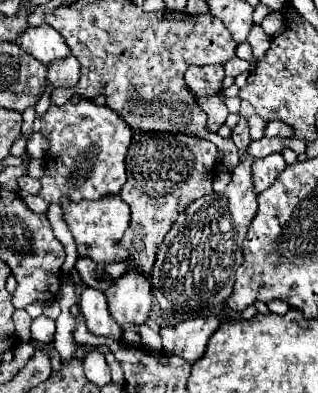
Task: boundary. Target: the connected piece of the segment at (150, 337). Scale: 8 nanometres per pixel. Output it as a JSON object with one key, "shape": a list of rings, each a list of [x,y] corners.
{"shape":[[[139,325],[139,327],[137,327],[137,333],[141,335],[143,343],[145,343],[149,349],[161,351],[161,337],[159,337],[155,331],[151,331],[147,325]]]}

